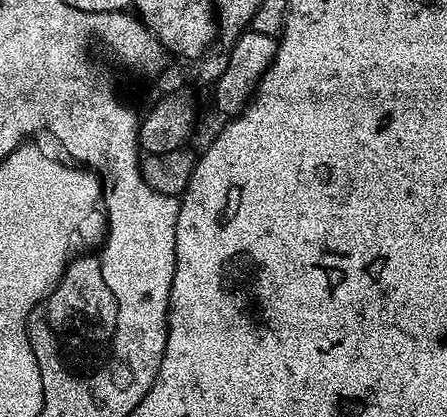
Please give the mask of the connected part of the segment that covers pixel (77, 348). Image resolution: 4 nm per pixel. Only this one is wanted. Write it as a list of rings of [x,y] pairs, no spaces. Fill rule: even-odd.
[[[45,297],[32,317],[42,322],[42,330],[50,334],[50,342],[54,342],[54,358],[58,358],[58,366],[62,366],[74,382],[90,382],[90,378],[100,376],[106,359],[114,357],[112,348],[118,340],[114,314],[50,314],[50,302]]]

